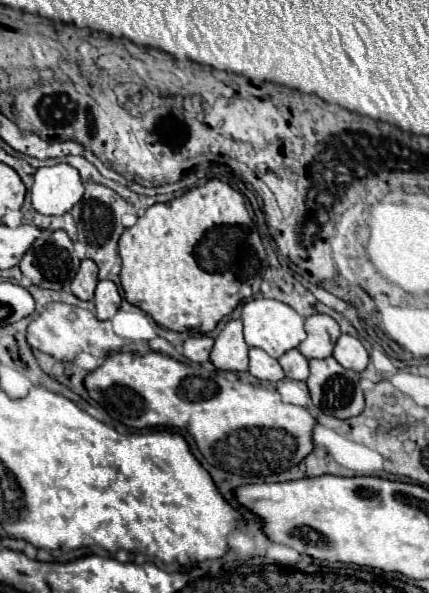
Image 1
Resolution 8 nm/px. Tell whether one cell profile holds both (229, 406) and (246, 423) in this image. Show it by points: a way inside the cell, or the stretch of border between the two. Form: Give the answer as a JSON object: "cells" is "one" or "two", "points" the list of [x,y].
{"cells":"one","points":[[238,410]]}

